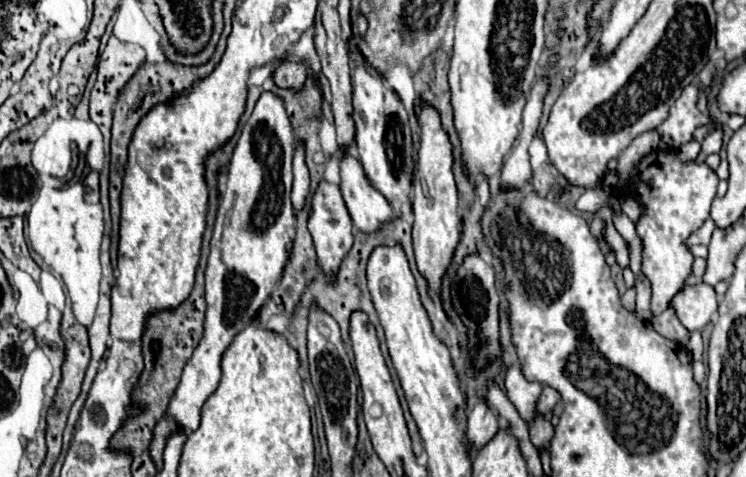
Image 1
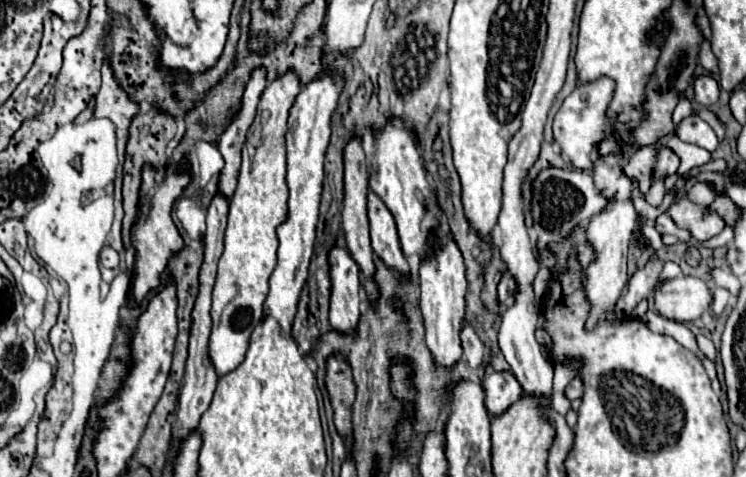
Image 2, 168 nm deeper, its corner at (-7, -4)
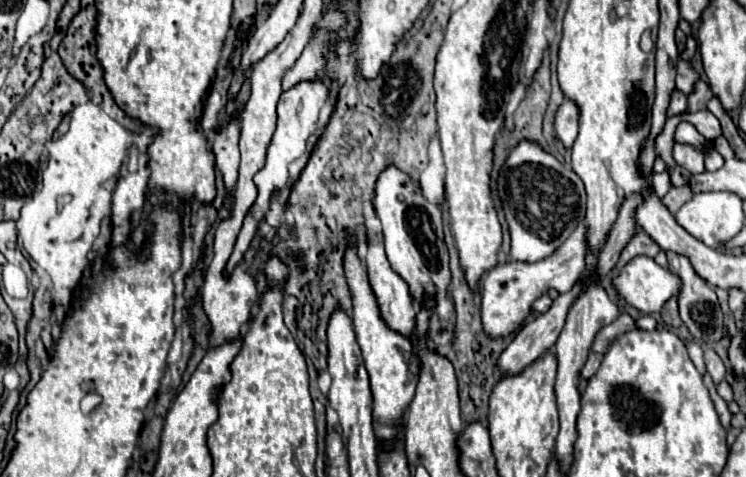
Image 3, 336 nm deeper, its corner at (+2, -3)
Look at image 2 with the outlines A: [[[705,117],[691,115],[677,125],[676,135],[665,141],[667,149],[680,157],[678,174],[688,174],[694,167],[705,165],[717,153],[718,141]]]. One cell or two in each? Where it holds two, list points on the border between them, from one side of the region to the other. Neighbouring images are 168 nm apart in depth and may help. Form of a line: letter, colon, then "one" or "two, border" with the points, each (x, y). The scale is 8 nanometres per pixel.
A: two, border (675, 136), (684, 142), (691, 142), (712, 152)

